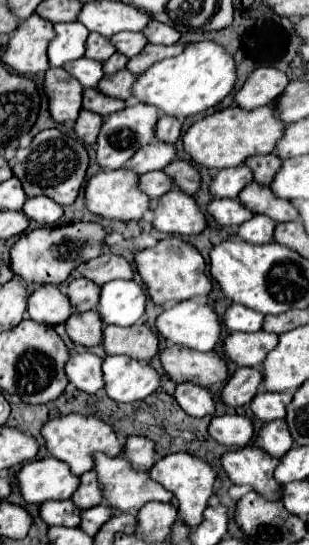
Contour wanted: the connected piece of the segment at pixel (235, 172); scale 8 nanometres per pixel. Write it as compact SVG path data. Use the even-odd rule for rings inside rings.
M245 165L221 169L219 175L211 181L211 193L215 197L237 197L239 191L253 181L253 173Z

